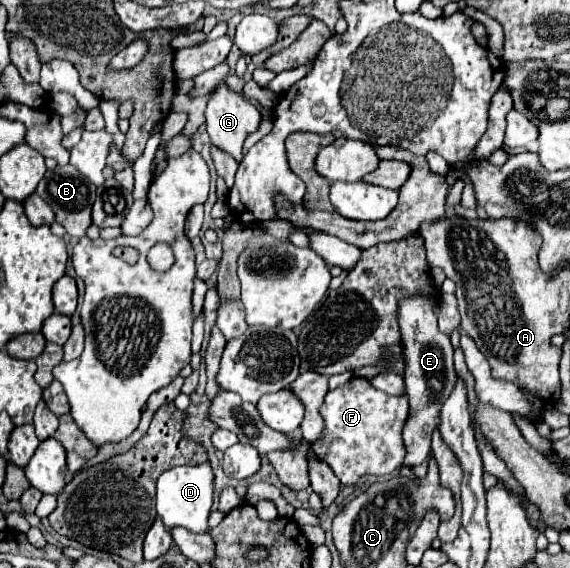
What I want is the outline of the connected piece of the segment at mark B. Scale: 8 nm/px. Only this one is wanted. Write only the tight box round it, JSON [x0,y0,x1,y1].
[36,165,96,239]

